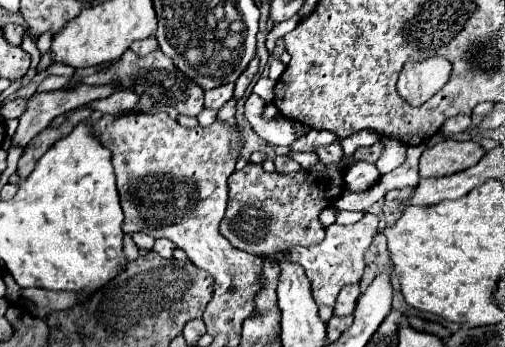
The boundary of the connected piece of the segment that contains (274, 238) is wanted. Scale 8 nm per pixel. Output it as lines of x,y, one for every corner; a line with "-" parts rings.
378,141
371,147
359,147
351,157
343,155
341,163
317,163
311,169
301,169
295,173
267,173
261,165
247,163
241,171
233,171
233,175
227,179
229,201
225,217
219,223
219,233
233,247
261,257
289,251
299,245
311,247
321,243
325,237
325,227
319,221
319,213
333,205
335,199
339,199
339,195
345,191
343,177
353,163
373,163
379,159
383,144

